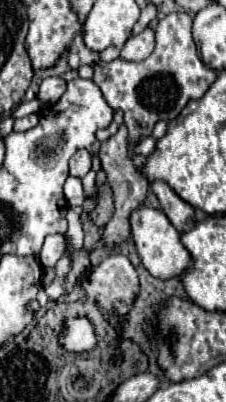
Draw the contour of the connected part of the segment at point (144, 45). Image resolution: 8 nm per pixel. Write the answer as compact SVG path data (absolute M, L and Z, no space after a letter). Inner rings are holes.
M146 28L140 34L128 38L124 48L120 50L120 58L128 62L140 62L146 56L150 56L152 50L154 50L154 30Z

